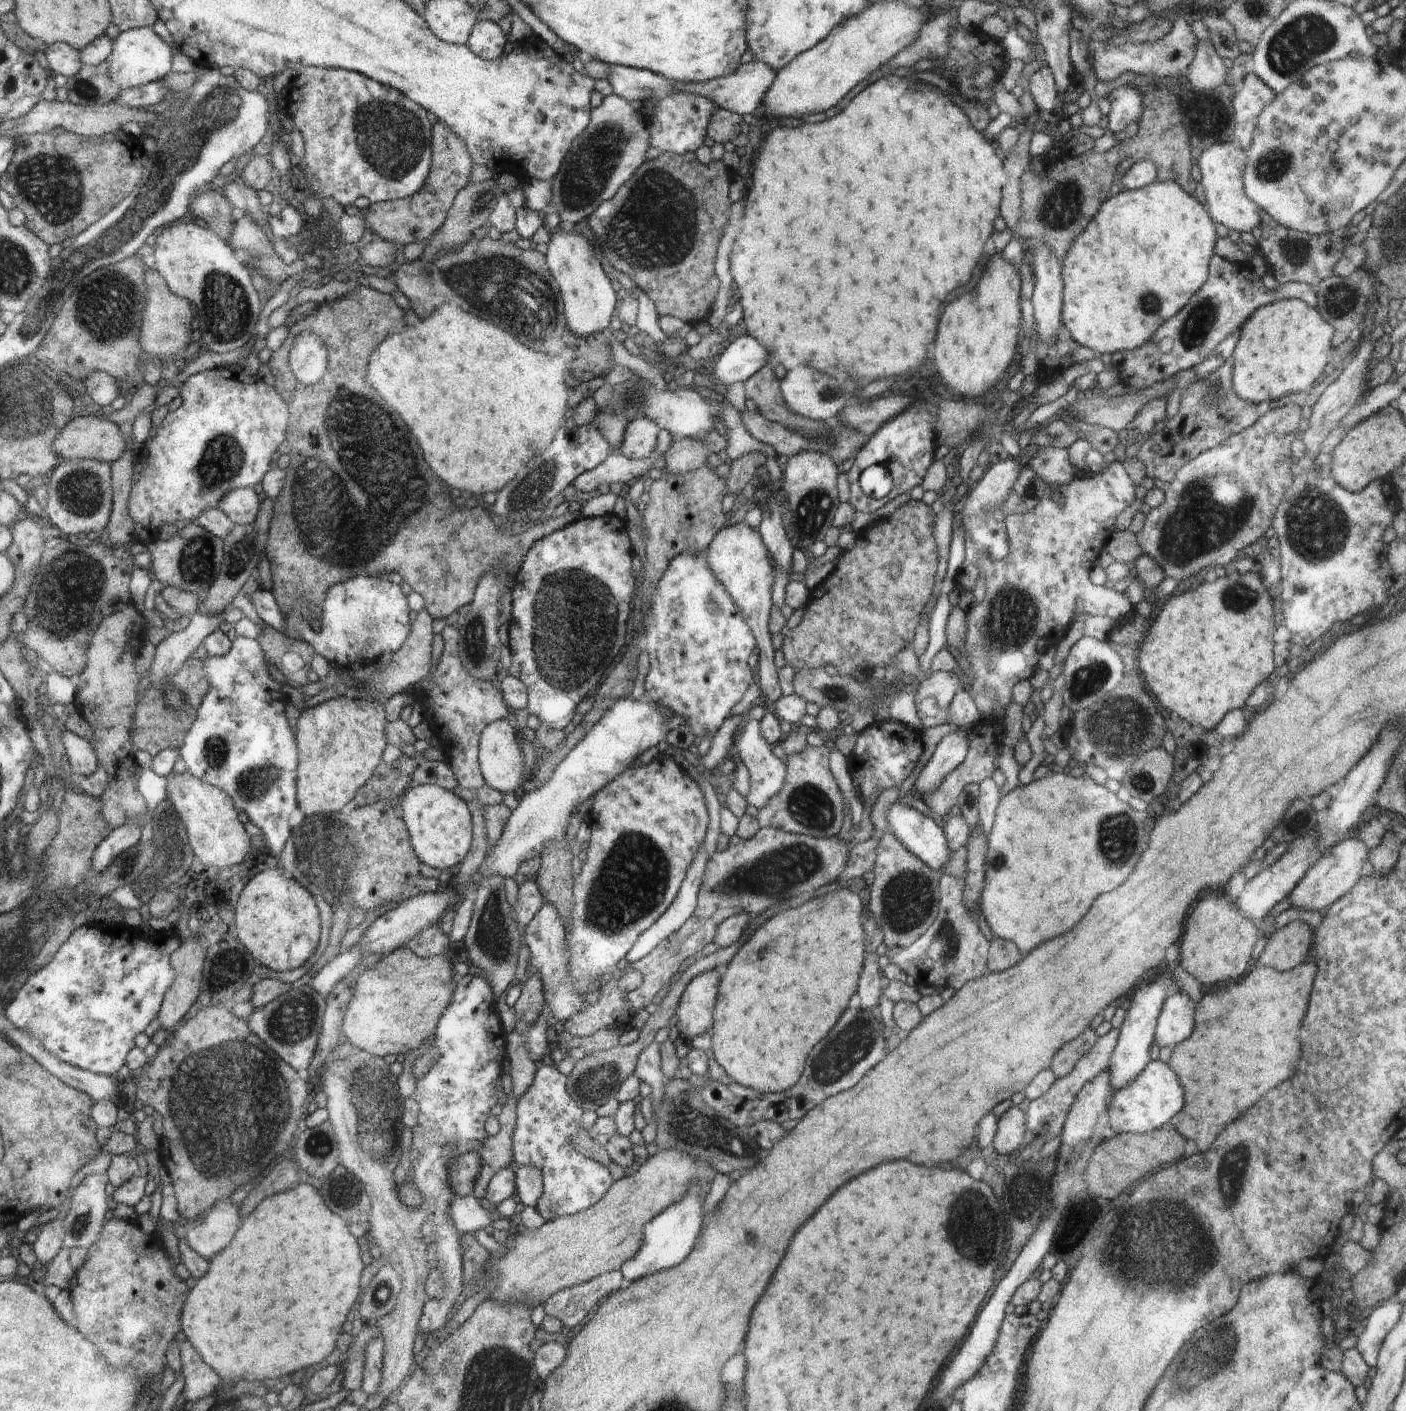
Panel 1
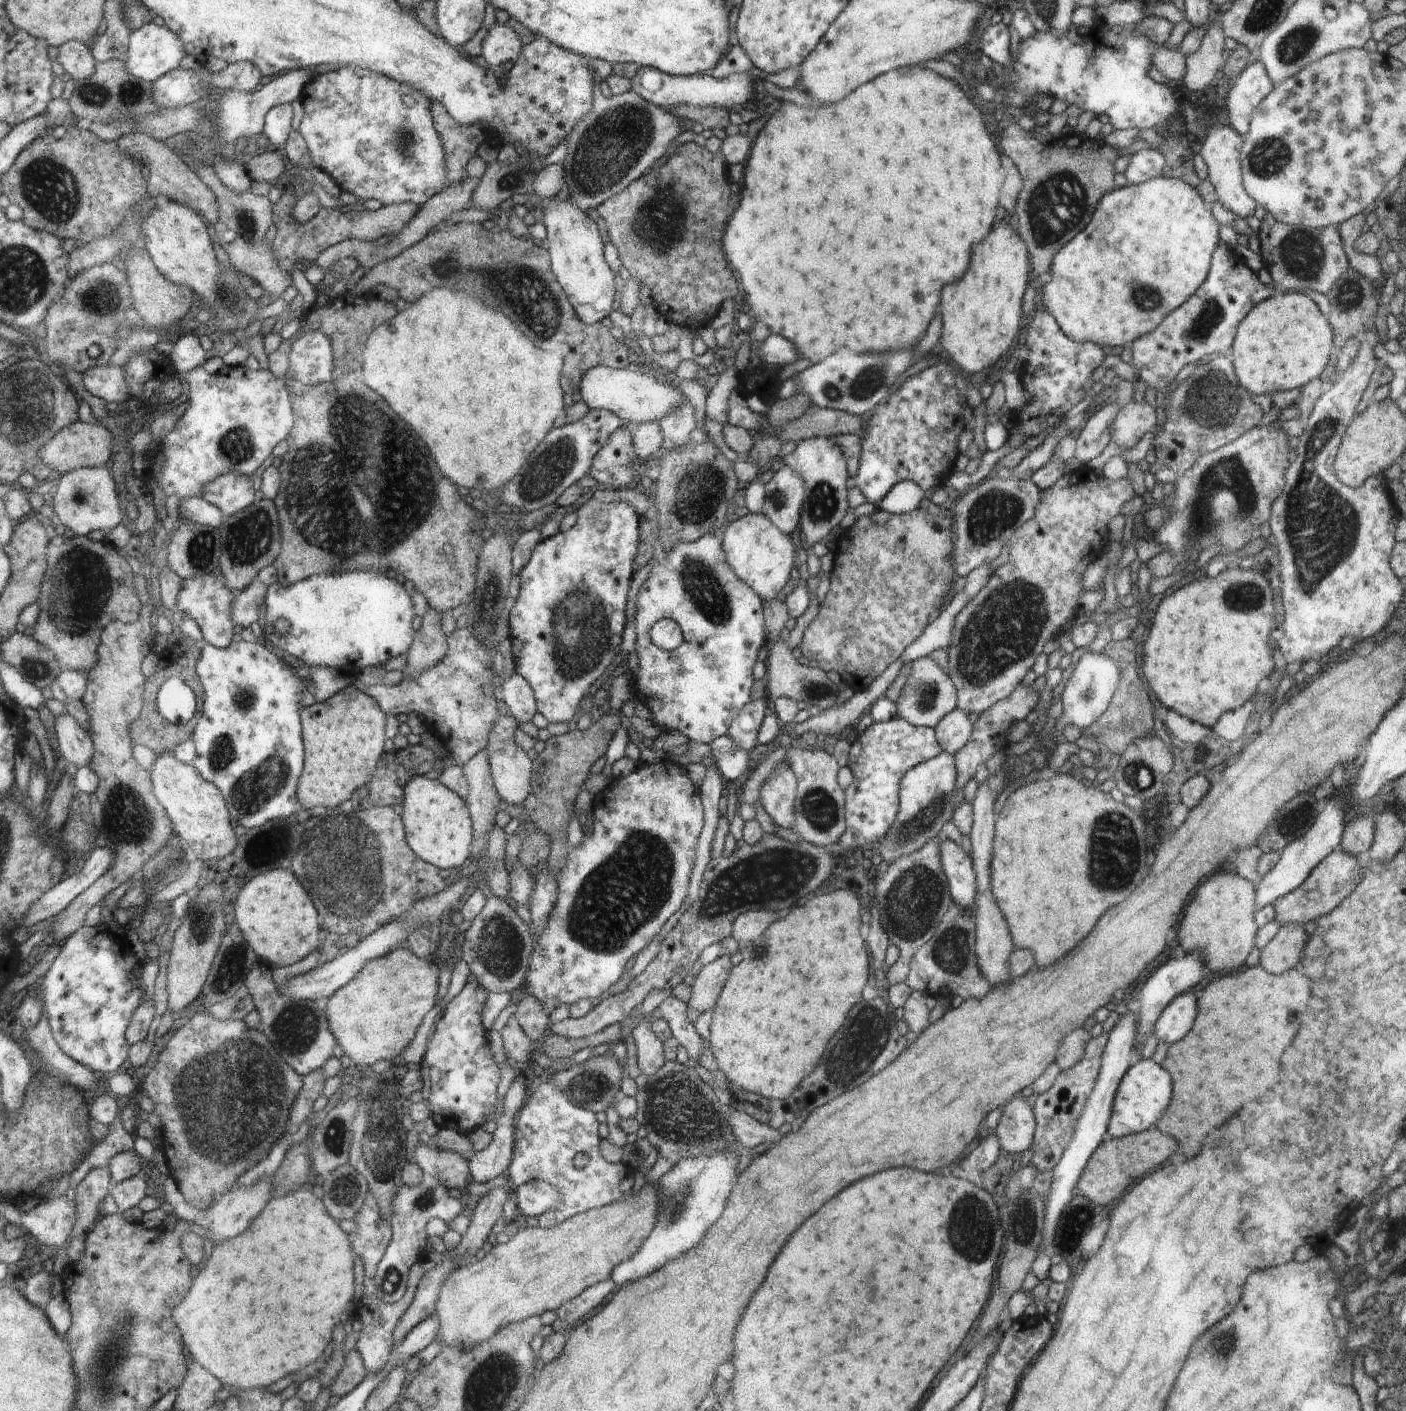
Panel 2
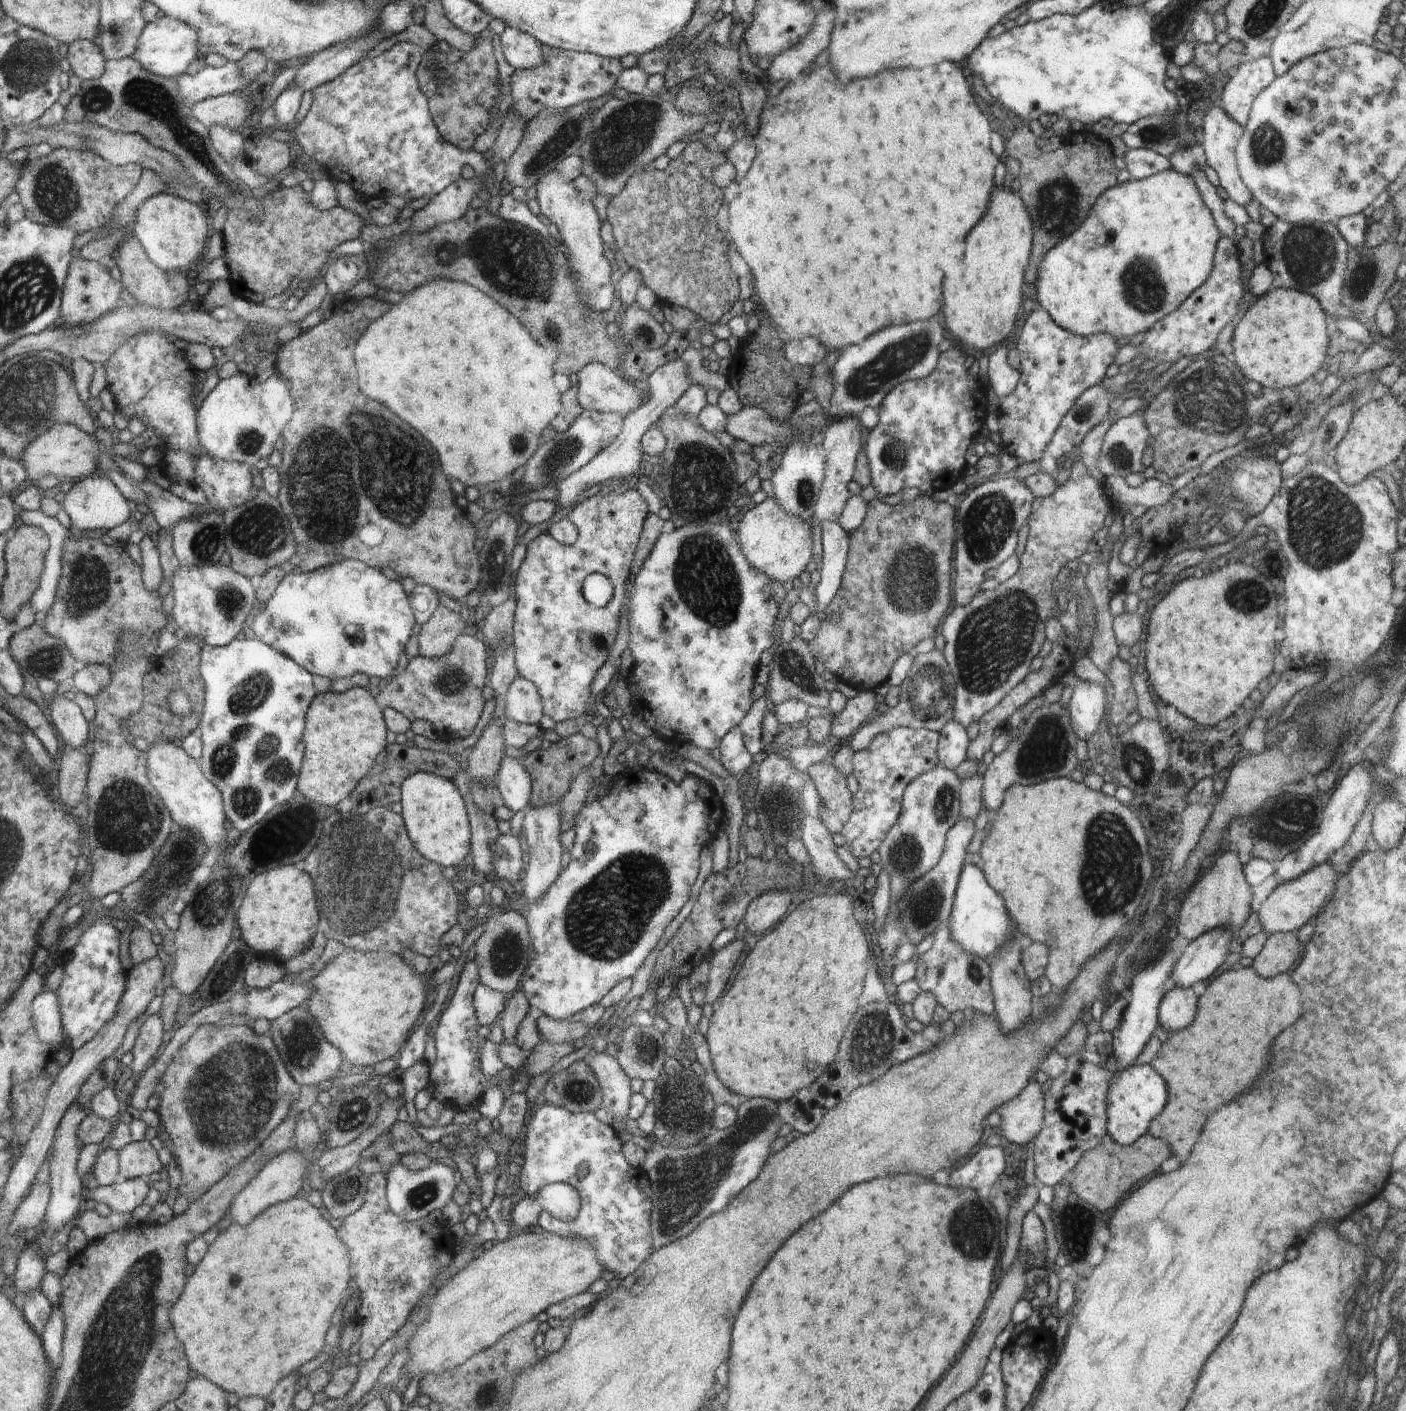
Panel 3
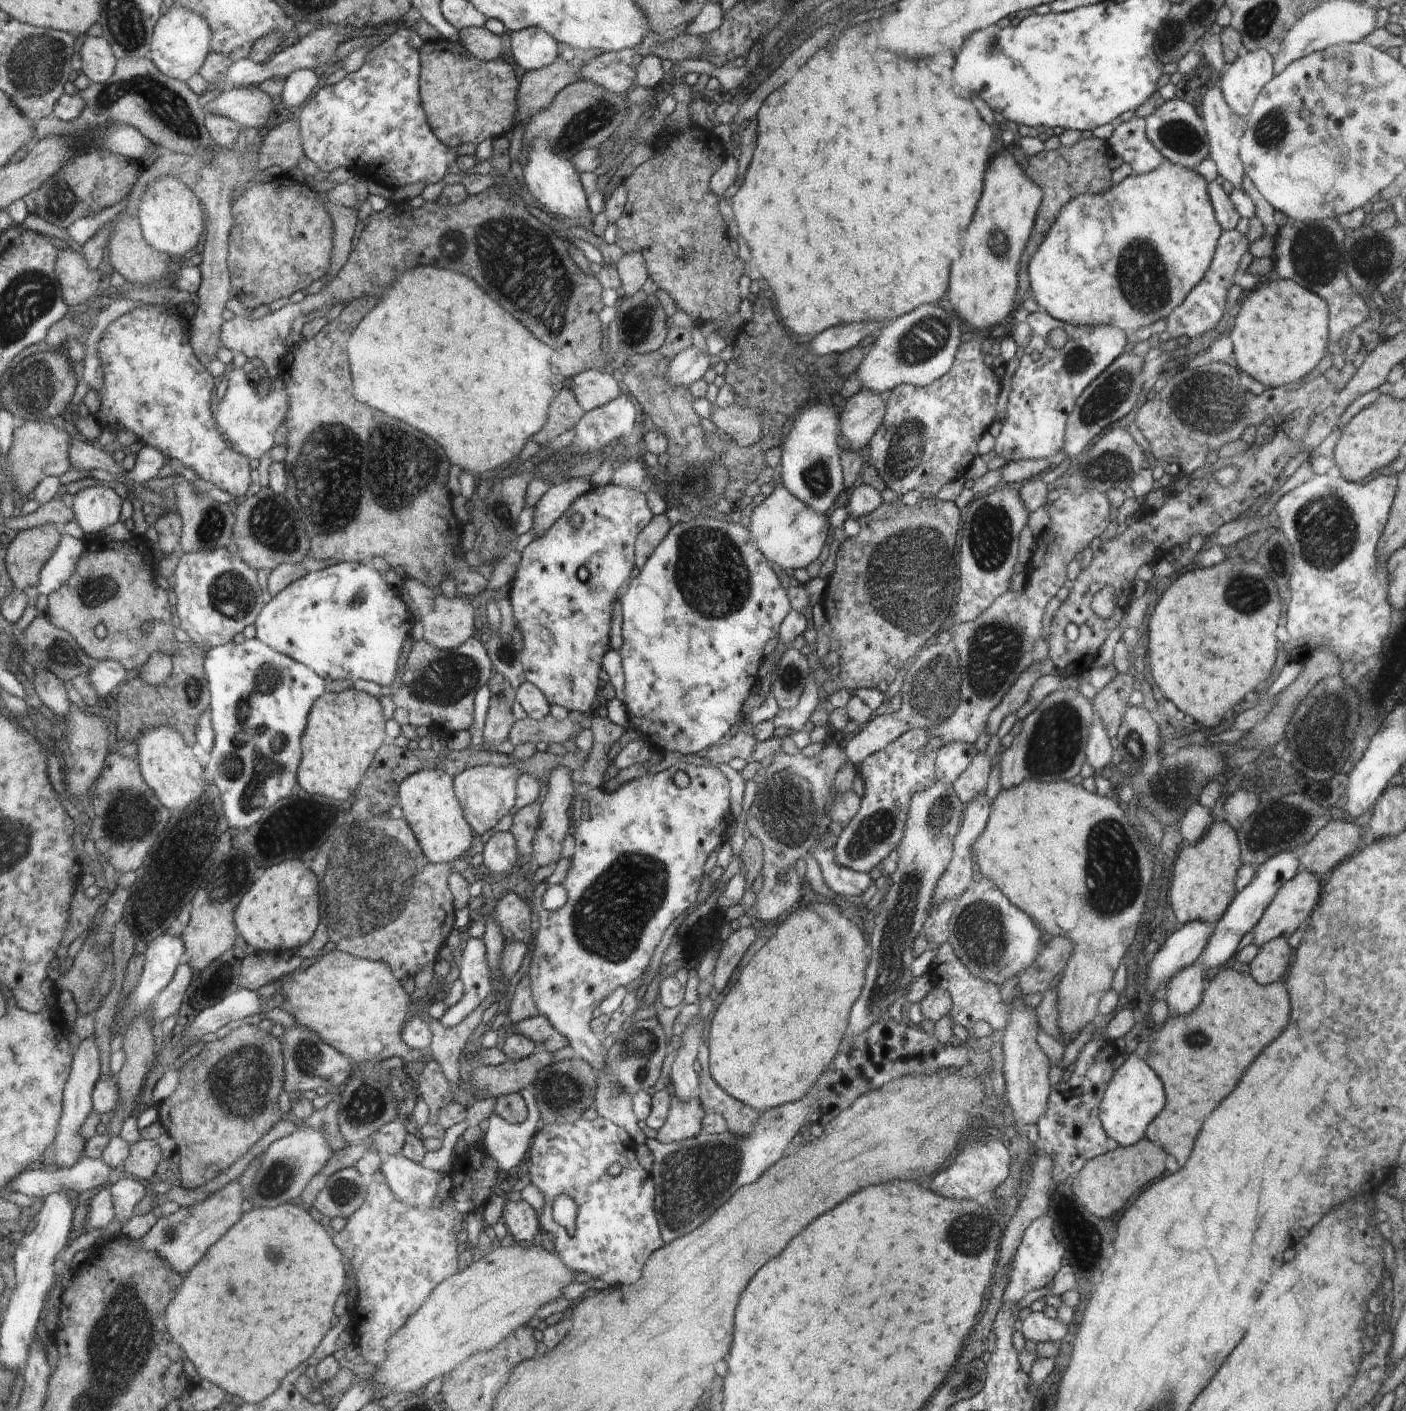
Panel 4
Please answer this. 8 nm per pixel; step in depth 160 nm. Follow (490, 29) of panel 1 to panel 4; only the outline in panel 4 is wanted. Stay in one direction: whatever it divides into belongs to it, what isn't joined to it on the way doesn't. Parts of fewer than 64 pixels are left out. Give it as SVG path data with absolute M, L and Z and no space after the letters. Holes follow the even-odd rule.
M536 28L512 32L510 52L525 71L543 68L560 57L558 42Z

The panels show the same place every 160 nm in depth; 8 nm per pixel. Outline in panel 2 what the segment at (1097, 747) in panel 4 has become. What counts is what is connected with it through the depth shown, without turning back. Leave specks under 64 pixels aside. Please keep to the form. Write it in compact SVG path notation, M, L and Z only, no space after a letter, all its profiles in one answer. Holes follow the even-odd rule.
M1087 653L1079 659L1076 669L1071 674L1064 691L1061 694L1063 704L1062 722L1055 727L1062 731L1069 723L1074 724L1078 730L1085 731L1108 708L1110 699L1114 696L1119 681L1119 668L1102 653Z

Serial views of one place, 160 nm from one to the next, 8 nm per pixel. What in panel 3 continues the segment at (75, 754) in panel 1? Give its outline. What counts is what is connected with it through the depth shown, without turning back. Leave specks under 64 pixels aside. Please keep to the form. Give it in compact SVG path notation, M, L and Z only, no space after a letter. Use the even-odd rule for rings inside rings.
M57 694L50 709L53 725L62 736L66 745L78 748L90 741L92 737L92 723L82 714L79 704L64 695Z

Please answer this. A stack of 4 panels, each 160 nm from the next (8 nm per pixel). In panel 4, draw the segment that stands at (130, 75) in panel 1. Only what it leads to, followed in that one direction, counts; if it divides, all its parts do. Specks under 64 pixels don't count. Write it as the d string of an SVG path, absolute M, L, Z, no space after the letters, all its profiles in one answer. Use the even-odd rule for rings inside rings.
M172 4L170 12L166 12L154 26L148 58L165 76L185 82L202 66L210 52L212 39L213 32L204 17L194 10Z

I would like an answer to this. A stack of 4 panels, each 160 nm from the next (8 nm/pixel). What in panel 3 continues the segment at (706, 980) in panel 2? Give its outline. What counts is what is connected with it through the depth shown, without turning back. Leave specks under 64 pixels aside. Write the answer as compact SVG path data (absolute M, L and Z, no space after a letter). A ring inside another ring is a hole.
M734 939L712 954L712 962L709 968L709 980L707 981L708 990L704 1000L705 1006L709 1002L718 1000L718 996L722 996L732 970L736 970L736 962L740 958L744 950L744 941L742 939Z

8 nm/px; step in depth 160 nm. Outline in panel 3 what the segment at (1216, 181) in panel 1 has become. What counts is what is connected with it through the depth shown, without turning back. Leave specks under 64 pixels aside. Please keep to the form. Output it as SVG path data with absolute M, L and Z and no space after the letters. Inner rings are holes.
M1220 103L1208 105L1207 113L1204 117L1202 126L1203 138L1201 145L1205 150L1208 166L1216 170L1220 185L1229 198L1237 205L1245 208L1246 204L1253 198L1250 190L1238 174L1237 164L1235 161L1235 148L1243 135L1244 127L1240 126L1221 106Z

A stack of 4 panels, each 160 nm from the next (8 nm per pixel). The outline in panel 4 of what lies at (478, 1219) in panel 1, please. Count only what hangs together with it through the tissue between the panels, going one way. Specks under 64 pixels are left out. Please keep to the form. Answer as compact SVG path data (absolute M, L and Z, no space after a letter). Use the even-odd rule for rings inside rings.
M401 1153L383 1158L380 1170L396 1198L415 1207L430 1207L444 1177L441 1172L424 1168Z

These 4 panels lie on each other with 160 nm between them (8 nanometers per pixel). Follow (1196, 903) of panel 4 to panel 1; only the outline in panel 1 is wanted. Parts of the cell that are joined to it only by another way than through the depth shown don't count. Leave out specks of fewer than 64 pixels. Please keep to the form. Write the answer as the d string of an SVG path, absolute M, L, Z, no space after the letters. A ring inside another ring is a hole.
M1222 890L1212 892L1208 898L1200 900L1194 912L1186 922L1182 936L1182 970L1183 975L1192 974L1200 984L1228 984L1238 980L1252 958L1252 948L1259 940L1261 933L1258 924L1252 922L1236 905L1236 901L1226 896Z

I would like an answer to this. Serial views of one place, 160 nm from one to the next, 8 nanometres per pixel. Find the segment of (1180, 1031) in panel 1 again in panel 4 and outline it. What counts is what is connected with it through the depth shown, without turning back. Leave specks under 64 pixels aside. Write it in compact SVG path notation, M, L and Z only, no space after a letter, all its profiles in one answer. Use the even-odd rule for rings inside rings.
M1199 962L1186 966L1166 985L1165 1002L1171 1011L1171 1018L1184 1016L1200 1004L1204 989L1204 968Z

